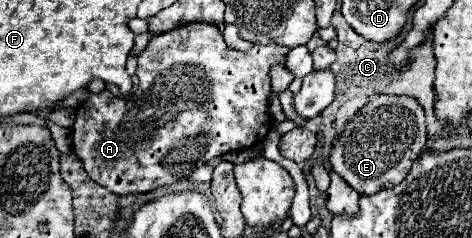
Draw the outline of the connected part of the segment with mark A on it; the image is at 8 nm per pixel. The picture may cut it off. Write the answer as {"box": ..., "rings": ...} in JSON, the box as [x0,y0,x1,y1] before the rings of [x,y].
{"box":[72,24,288,194],"rings":[[[184,24],[180,28],[174,28],[170,32],[164,32],[164,34],[158,34],[158,36],[152,36],[148,46],[140,52],[138,56],[138,88],[134,92],[134,96],[128,100],[128,98],[116,98],[116,104],[114,104],[114,94],[104,90],[102,94],[90,94],[90,98],[78,108],[76,112],[76,122],[72,126],[72,148],[74,148],[74,154],[82,160],[84,164],[84,170],[88,172],[88,176],[106,186],[110,192],[114,194],[138,194],[138,192],[148,192],[148,190],[154,190],[158,186],[168,186],[188,174],[192,174],[198,166],[202,166],[204,162],[216,158],[216,156],[222,156],[226,152],[234,152],[234,150],[242,150],[242,148],[252,148],[254,144],[260,144],[262,142],[262,126],[264,126],[264,136],[268,134],[270,130],[270,114],[268,112],[268,90],[270,90],[270,66],[274,62],[284,62],[284,56],[286,56],[288,48],[282,48],[278,44],[268,44],[268,46],[252,46],[248,52],[238,52],[238,50],[232,50],[226,46],[224,38],[222,38],[222,32],[214,26],[214,24]]]}

